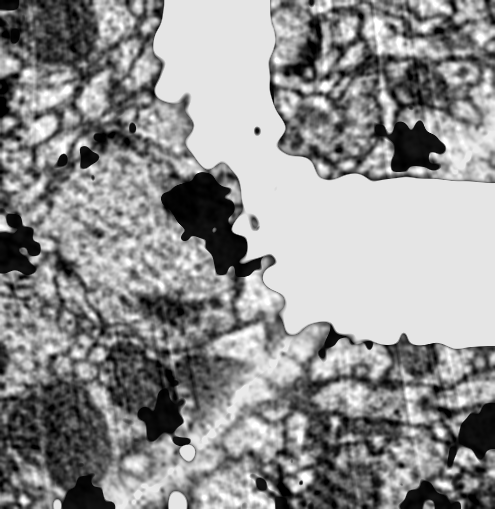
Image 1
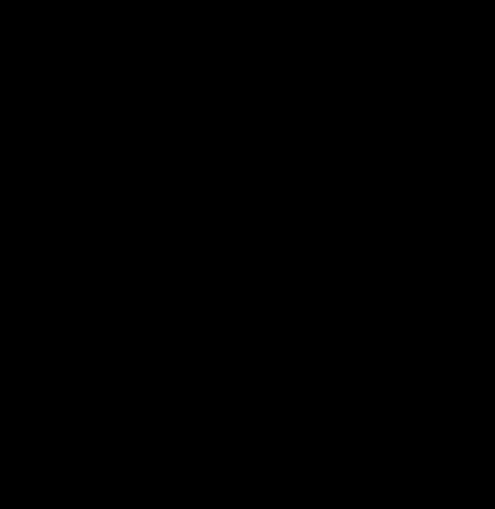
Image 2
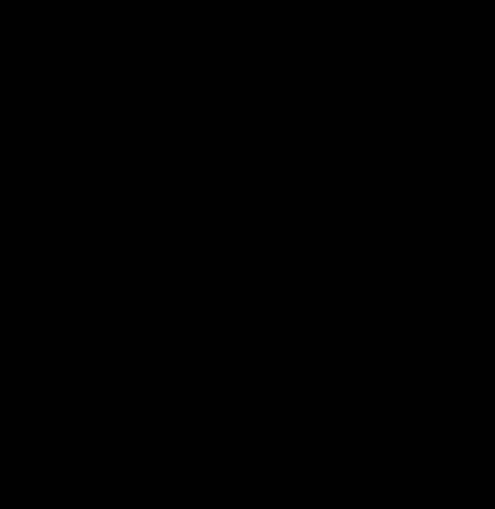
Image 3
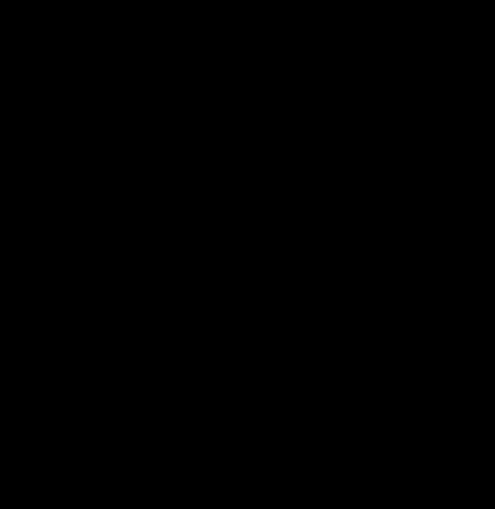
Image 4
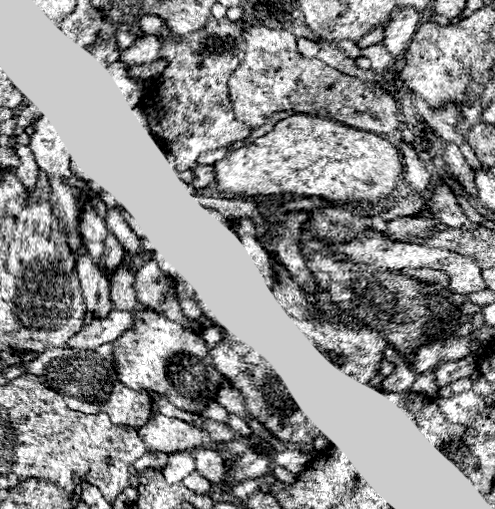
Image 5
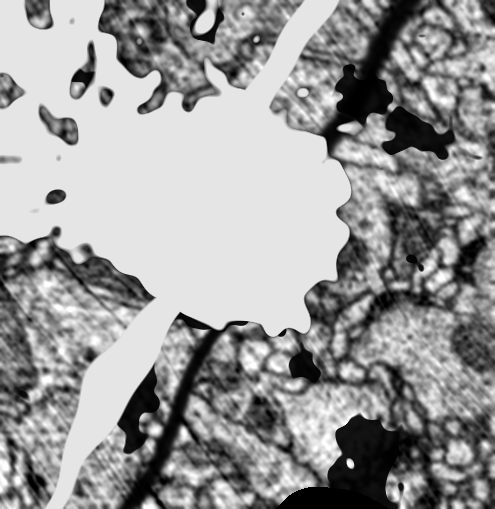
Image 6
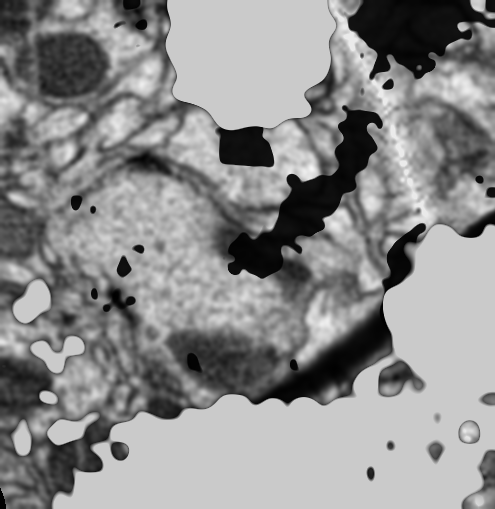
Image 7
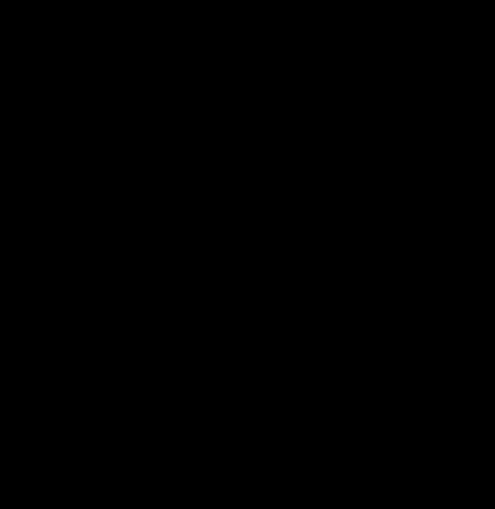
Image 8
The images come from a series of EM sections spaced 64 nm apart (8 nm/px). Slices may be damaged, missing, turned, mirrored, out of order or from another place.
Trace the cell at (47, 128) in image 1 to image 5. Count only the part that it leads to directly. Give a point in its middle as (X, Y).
(488, 144)

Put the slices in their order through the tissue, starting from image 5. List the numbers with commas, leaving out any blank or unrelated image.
5, 6, 7, 1

